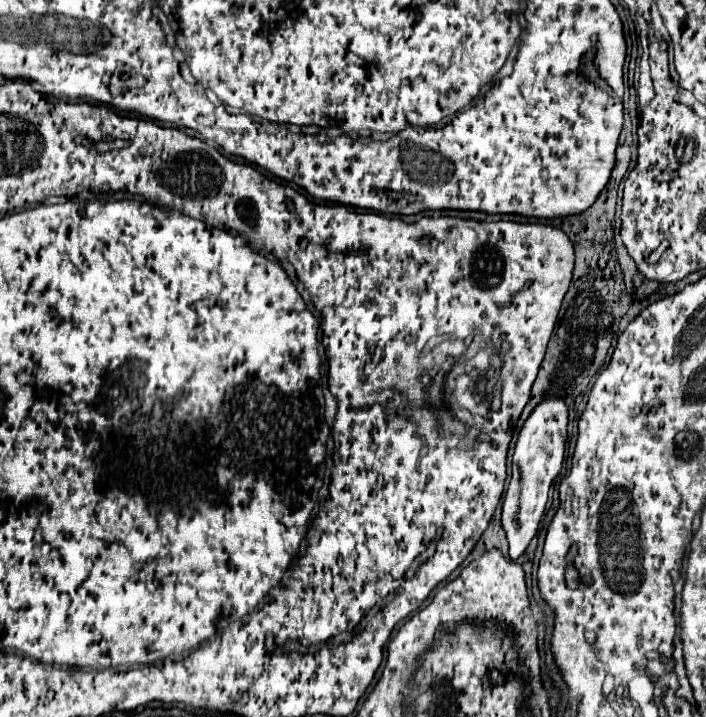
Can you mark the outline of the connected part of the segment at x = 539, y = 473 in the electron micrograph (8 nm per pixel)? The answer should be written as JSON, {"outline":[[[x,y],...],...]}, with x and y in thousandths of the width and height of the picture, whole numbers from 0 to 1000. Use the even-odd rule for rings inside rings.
{"outline":[[[778,554],[758,568],[752,584],[746,584],[741,601],[735,604],[729,632],[727,632],[727,649],[732,654],[727,651],[727,662],[712,696],[712,718],[710,718],[710,732],[715,738],[718,757],[721,757],[721,780],[727,782],[732,782],[744,771],[746,760],[752,757],[752,752],[763,738],[763,727],[772,713],[780,671],[792,662],[797,649],[803,584],[806,584],[806,576],[797,556]],[[735,674],[738,674],[738,682],[735,682]]]}

